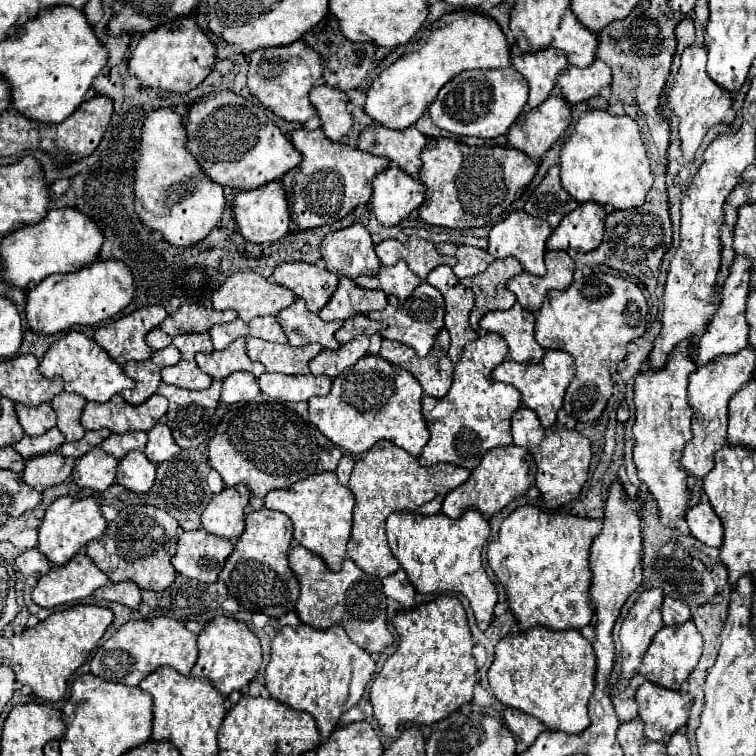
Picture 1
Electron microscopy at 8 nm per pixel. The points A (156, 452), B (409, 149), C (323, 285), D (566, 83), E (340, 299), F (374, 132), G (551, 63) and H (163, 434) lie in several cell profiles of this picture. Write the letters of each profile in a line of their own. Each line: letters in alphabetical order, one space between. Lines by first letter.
A H
B F
C
D
E
G

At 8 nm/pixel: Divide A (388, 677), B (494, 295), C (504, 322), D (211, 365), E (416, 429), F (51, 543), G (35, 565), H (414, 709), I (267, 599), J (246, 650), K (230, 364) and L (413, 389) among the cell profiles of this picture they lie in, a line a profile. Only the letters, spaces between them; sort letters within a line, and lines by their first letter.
A H
B
C
D K
E L
F
G
I
J

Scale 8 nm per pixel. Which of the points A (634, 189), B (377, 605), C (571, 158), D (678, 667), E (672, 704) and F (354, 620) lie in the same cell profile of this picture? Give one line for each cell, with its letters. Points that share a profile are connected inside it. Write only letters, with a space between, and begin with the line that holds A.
A C
B F
D
E

